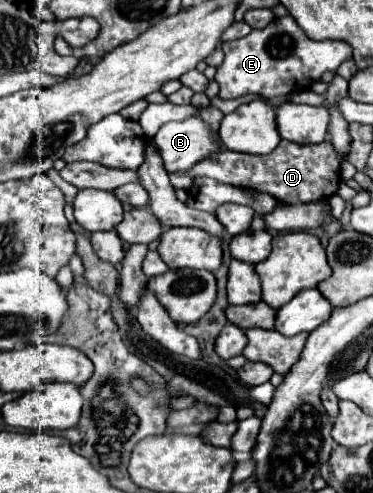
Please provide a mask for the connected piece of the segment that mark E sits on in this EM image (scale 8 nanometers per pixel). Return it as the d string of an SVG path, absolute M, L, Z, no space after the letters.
M292 16L276 18L262 30L254 30L246 38L238 38L222 44L224 62L216 70L214 80L220 86L220 100L236 100L246 94L262 94L274 106L280 106L294 90L308 88L324 72L336 72L336 68L352 58L350 44L340 40L312 40L296 24Z

